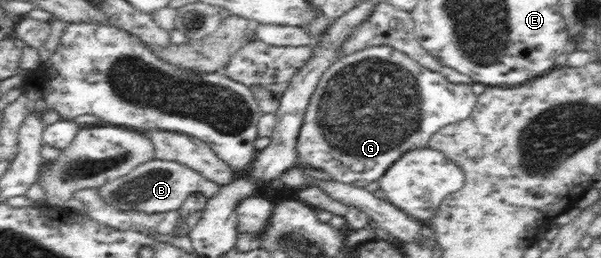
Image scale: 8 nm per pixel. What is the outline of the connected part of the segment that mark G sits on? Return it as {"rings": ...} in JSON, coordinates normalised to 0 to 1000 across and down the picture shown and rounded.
{"rings":[[[609,182],[559,233],[529,314],[494,531],[494,616],[501,640],[542,667],[559,705],[607,729],[614,709],[632,702],[649,640],[676,585],[714,570],[712,547],[729,500],[782,453],[792,384],[785,329],[755,326],[732,279],[702,260],[654,182]]]}

